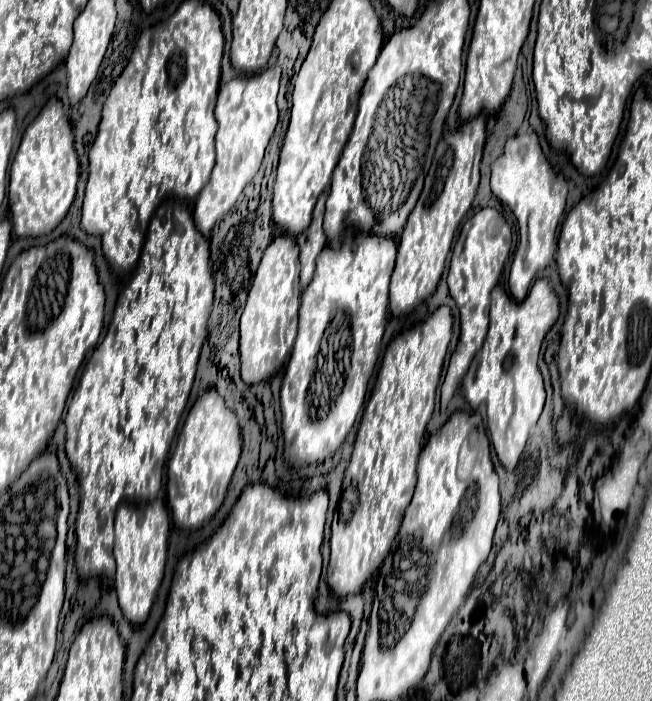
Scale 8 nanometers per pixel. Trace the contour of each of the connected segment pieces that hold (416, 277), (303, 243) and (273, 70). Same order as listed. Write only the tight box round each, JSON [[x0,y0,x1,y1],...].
[[390,114,486,316],[298,190,328,288],[194,66,280,236]]

